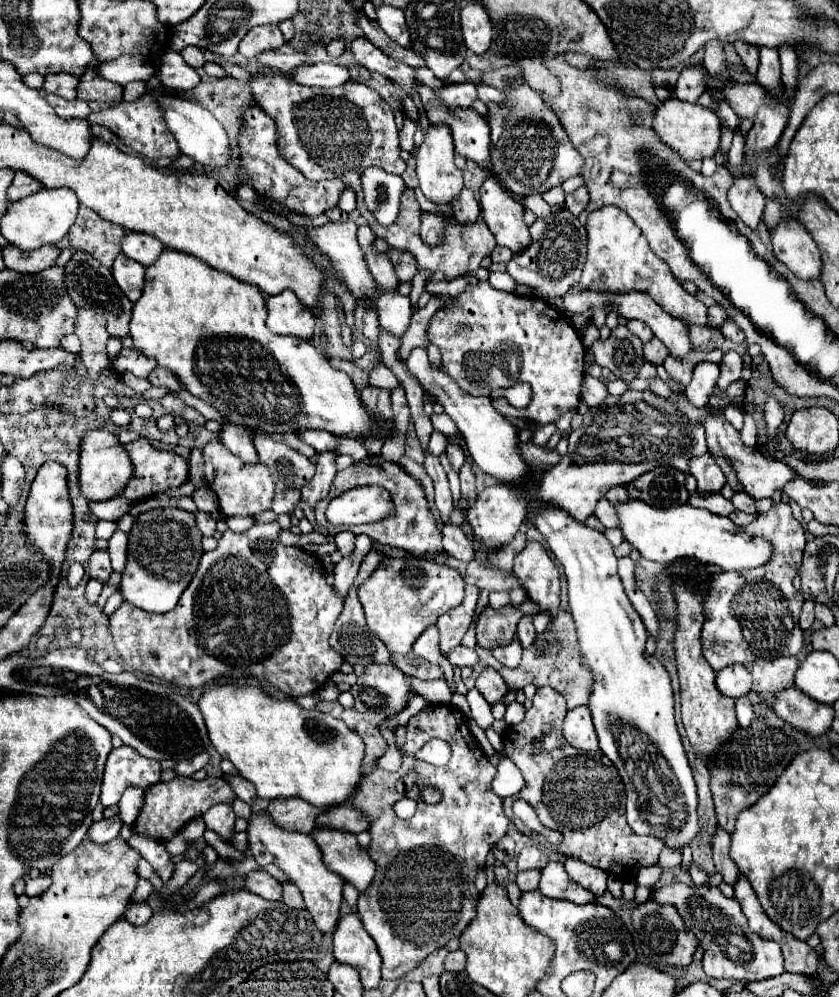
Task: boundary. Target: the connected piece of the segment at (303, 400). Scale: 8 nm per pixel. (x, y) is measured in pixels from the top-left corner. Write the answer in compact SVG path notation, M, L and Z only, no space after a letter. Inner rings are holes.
M163 249L157 261L145 271L143 293L133 305L131 339L135 347L153 355L159 367L171 369L189 393L209 401L221 415L229 415L235 423L245 423L247 429L259 429L265 433L295 433L301 427L309 427L353 439L383 441L393 435L393 429L387 429L385 423L375 421L365 411L359 391L351 383L349 375L333 369L327 357L311 345L311 341L295 335L275 335L269 331L265 315L265 297L259 287L217 271L189 253Z

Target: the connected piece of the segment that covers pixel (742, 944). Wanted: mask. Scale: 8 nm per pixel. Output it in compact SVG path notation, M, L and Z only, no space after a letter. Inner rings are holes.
M671 883L663 889L659 889L653 897L655 901L669 903L677 907L679 915L687 923L689 929L697 935L699 943L705 947L703 955L703 969L707 977L717 977L717 979L737 979L737 981L761 981L769 977L777 977L783 973L783 955L777 943L761 939L755 935L749 925L747 917L741 911L741 905L737 899L727 899L717 887L687 887L683 883ZM729 945L739 949L737 959L729 957Z

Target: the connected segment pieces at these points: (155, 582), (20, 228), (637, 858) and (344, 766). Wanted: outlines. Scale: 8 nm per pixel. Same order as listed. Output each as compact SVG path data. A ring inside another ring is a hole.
M177 507L149 509L135 517L127 543L127 567L121 579L123 599L153 613L167 613L173 609L181 593L191 583L199 559L203 533L197 527L195 515Z
M67 187L53 191L41 189L39 193L23 197L21 201L15 201L7 207L7 213L1 217L1 235L11 245L17 245L25 251L39 249L45 243L59 243L75 223L77 209L79 209L77 195L73 195L73 191L69 191Z
M541 687L537 689L533 707L525 713L525 719L505 731L505 753L521 769L527 781L527 787L521 789L517 797L533 805L545 827L557 829L563 835L559 853L595 865L621 881L631 881L641 867L657 863L663 843L661 839L633 833L625 819L625 785L619 771L599 749L579 751L565 741L561 733L565 713L567 705L563 695L551 687ZM545 723L553 725L551 735L541 735ZM535 741L541 743L539 753L533 751Z
M215 683L203 691L197 701L203 713L211 745L223 759L229 759L239 775L249 779L257 787L261 799L279 797L301 797L317 807L337 807L347 803L357 791L361 781L361 759L363 741L341 721L317 709L309 711L297 705L293 699L273 699L259 685L237 685L237 683Z

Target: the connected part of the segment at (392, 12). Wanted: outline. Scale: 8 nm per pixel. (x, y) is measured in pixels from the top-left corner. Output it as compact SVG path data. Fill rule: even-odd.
M379 7L377 9L377 23L381 25L381 29L401 47L411 47L411 39L409 39L409 31L405 25L405 15L403 9L397 7Z

